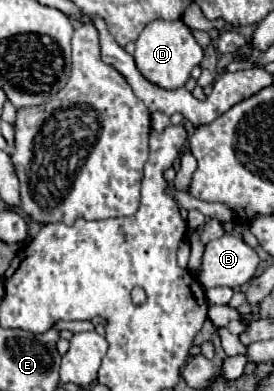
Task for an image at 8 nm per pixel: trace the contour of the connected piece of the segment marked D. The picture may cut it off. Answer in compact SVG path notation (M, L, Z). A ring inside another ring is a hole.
M155 19L151 21L143 33L139 35L139 39L135 41L135 63L137 69L155 85L163 87L163 89L177 89L183 87L185 81L191 77L191 69L195 65L201 63L203 59L203 49L201 45L195 41L193 31L181 21L163 21L163 19Z

